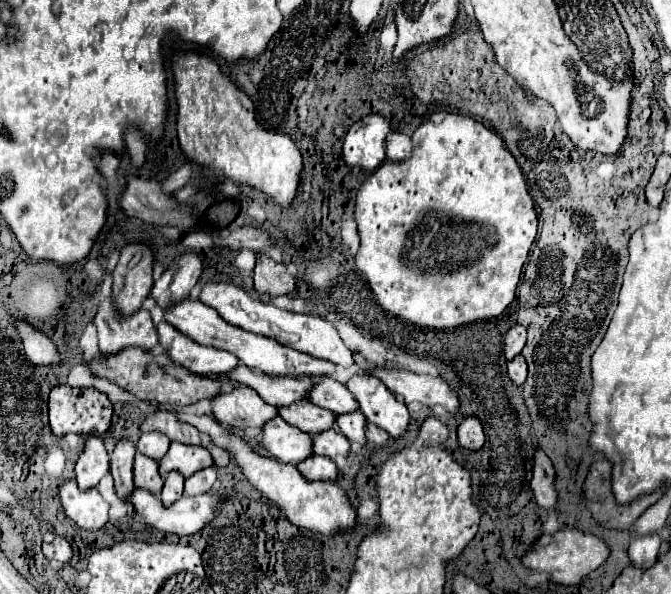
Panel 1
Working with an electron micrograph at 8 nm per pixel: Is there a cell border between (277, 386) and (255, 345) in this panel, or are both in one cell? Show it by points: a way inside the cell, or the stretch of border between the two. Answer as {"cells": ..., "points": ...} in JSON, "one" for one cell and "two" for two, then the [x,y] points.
{"cells":"two","points":[[273,376],[292,376],[295,378]]}

